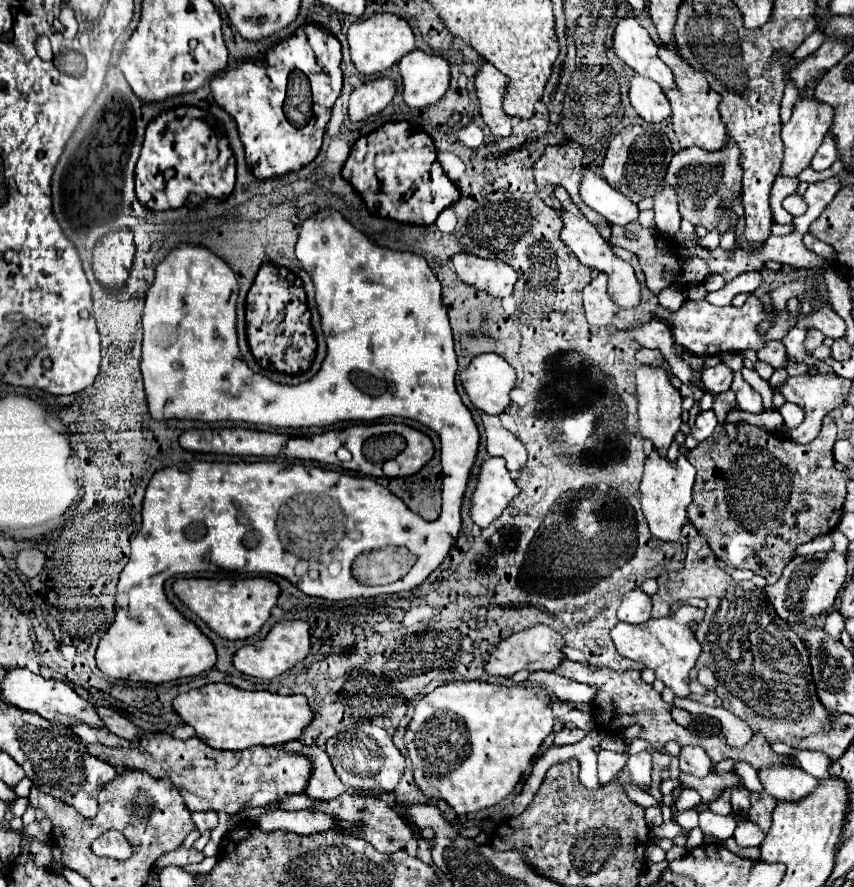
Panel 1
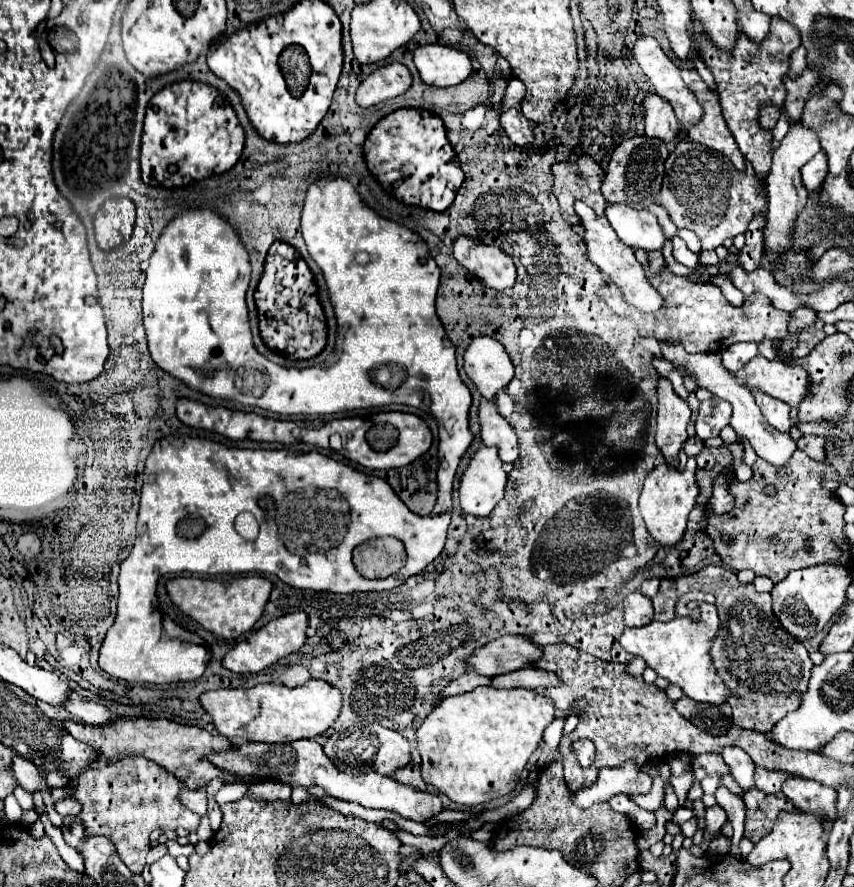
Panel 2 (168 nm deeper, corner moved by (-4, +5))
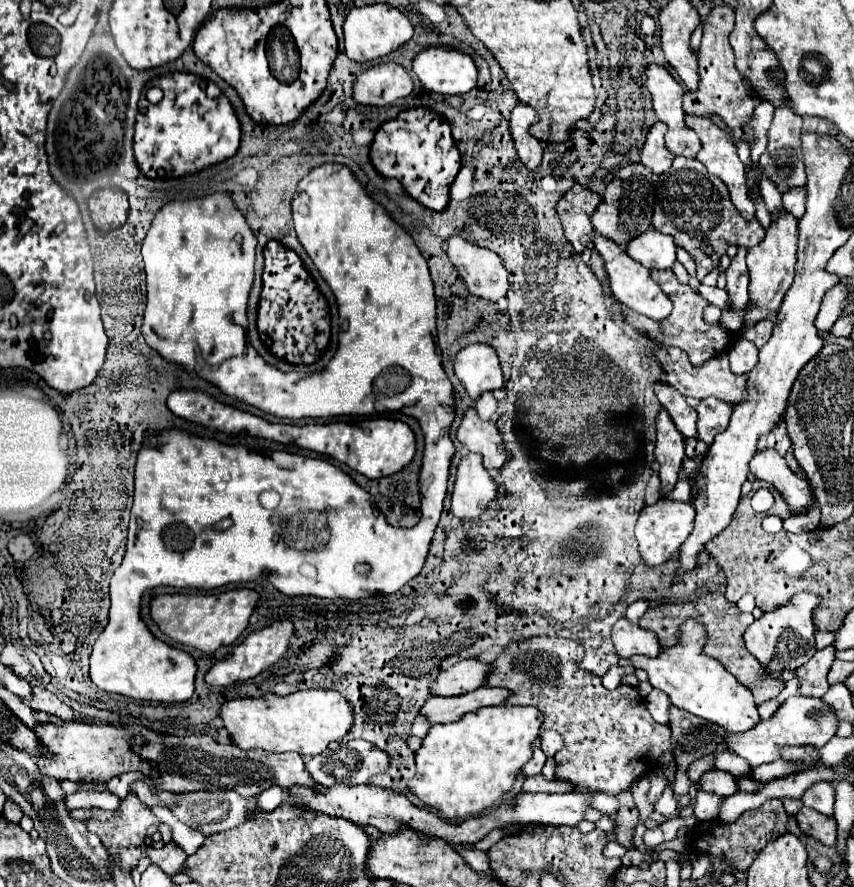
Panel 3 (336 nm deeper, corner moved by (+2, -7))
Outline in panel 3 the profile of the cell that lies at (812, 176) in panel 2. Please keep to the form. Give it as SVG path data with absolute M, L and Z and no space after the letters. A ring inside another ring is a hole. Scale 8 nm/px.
M805 189L789 191L787 195L783 195L783 207L787 213L791 213L799 221L805 213Z

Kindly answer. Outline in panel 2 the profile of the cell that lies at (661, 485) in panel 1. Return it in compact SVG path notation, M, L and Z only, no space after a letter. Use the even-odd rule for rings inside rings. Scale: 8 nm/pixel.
M693 457L687 461L687 467L683 471L667 463L661 463L647 475L643 483L643 491L639 497L639 509L641 509L641 515L647 523L651 537L661 545L675 545L685 533L687 517L691 509L695 507L695 499L699 495L697 483L695 483L695 471L697 471L697 465Z

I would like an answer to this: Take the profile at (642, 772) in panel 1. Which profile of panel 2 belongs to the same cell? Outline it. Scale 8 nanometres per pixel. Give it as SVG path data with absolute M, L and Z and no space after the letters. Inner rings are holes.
M627 759L621 767L599 771L597 781L575 795L575 805L591 807L591 803L607 801L611 795L617 795L617 793L637 795L637 793L649 793L649 791L651 791L651 777L643 771L639 763L635 763L633 759Z

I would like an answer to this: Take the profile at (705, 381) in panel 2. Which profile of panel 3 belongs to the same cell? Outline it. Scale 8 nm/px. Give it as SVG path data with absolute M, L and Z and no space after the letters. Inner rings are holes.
M759 451L751 459L751 475L755 479L771 483L781 497L787 501L791 515L807 513L813 495L809 489L809 481L801 475L795 475L785 459L777 455L777 451Z

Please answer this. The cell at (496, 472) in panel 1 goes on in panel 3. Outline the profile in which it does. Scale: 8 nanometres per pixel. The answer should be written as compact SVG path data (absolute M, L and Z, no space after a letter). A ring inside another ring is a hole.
M477 453L463 455L457 467L457 479L455 479L453 495L451 495L451 513L459 519L477 519L487 509L487 503L493 501L495 497L497 497L497 485L485 471L481 457Z

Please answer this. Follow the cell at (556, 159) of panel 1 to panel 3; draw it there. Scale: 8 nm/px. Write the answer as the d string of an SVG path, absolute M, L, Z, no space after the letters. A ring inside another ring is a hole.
M577 183L557 203L557 213L561 217L565 235L575 247L575 251L579 251L579 255L591 241L591 235L593 235L591 215L597 209L599 201L601 197L597 193Z

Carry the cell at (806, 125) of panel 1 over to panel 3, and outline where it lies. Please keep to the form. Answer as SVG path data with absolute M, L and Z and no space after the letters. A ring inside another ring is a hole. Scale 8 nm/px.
M781 213L781 217L771 223L765 239L747 251L747 267L749 267L749 305L747 313L743 317L743 327L759 323L771 315L775 315L781 307L781 301L785 293L789 291L795 275L795 263L797 263L797 221L789 213Z

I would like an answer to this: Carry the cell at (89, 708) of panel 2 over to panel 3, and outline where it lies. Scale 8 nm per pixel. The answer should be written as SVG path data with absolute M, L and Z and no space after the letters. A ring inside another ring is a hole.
M33 685L33 687L31 687L31 699L25 699L25 697L23 697L21 701L25 701L31 709L57 715L57 717L63 719L63 721L73 721L73 715L75 715L75 711L73 711L69 705L65 705L63 701L59 701L59 697L53 695L51 691L47 691L45 687Z

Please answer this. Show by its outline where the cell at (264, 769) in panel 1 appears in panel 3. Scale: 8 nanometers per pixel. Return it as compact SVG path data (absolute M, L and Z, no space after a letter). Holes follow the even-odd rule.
M39 723L33 727L41 749L45 749L43 755L39 755L37 765L39 771L47 777L55 777L59 781L71 779L71 781L109 781L117 775L137 771L143 775L153 775L153 765L139 755L131 751L131 731L125 727L113 727L113 725L97 725L97 723Z

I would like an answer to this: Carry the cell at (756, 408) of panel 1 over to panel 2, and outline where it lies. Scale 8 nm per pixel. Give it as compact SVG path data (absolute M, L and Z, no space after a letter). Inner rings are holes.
M755 387L751 389L751 393L753 393L753 397L755 397L755 401L757 401L763 417L765 417L775 429L779 429L779 431L789 431L789 429L791 429L791 419L789 419L791 407L789 407L787 403L783 403L783 401L779 401L779 399L771 397L771 395L765 395L765 393L761 393L759 389L755 391Z

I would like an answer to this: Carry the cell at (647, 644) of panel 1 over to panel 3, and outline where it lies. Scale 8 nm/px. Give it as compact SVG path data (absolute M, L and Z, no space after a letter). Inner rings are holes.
M685 621L681 627L681 641L675 647L663 649L661 655L655 659L649 657L633 657L633 659L621 659L621 665L633 665L641 667L649 675L649 683L655 689L661 689L669 701L701 719L707 719L719 727L723 727L727 733L743 733L753 729L761 719L757 713L757 703L753 699L753 693L749 687L741 685L717 659L711 659L703 655L703 641L707 639L705 629L699 627L697 621Z

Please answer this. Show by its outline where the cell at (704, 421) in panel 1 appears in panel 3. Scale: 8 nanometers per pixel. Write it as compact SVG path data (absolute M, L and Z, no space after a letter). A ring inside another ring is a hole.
M707 397L707 399L701 399L701 403L695 407L695 411L699 413L699 421L697 421L699 439L709 445L717 433L727 429L729 417L731 417L731 407L725 401Z

